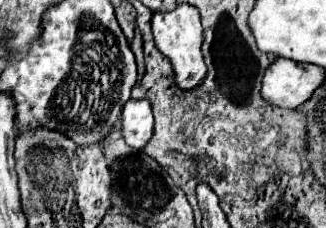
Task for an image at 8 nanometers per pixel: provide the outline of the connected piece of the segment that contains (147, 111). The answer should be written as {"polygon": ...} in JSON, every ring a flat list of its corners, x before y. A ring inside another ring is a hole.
{"polygon":[[147,99,127,101,123,115,121,115,121,123,123,123,125,143,133,149,143,149,153,135,151,103]]}

